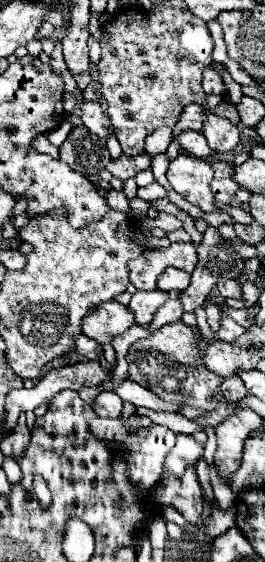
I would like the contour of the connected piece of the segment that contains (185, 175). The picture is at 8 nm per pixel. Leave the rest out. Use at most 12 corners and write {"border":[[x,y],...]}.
{"border":[[179,154],[169,164],[171,188],[203,212],[215,210],[213,170]]}

